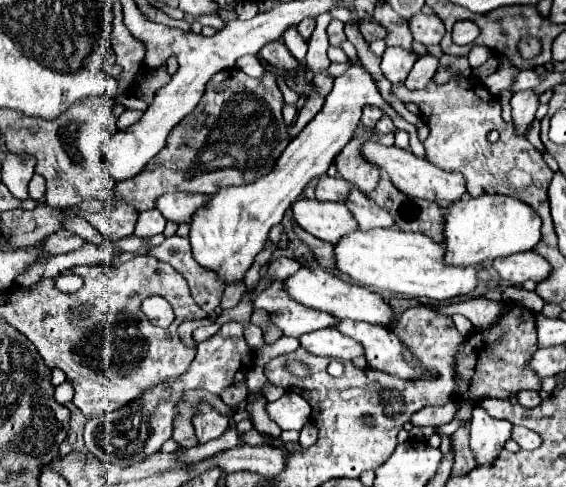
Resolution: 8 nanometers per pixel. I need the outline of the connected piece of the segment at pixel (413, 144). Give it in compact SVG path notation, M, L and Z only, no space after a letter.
M360 61L352 62L352 68L348 72L334 78L334 88L326 96L322 110L308 122L308 126L296 138L292 138L288 148L282 152L276 168L272 170L272 174L256 180L254 184L244 184L242 190L220 188L216 194L208 196L202 208L194 212L188 236L192 244L192 254L198 260L198 264L214 270L224 282L242 280L246 270L252 266L254 256L264 248L270 228L280 224L292 200L296 200L302 194L304 186L312 178L326 174L336 154L352 138L356 124L360 122L362 106L366 105L378 106L392 118L396 128L406 130L410 134L409 149L416 156L427 160L416 127L406 122L386 103L376 88L372 76Z

